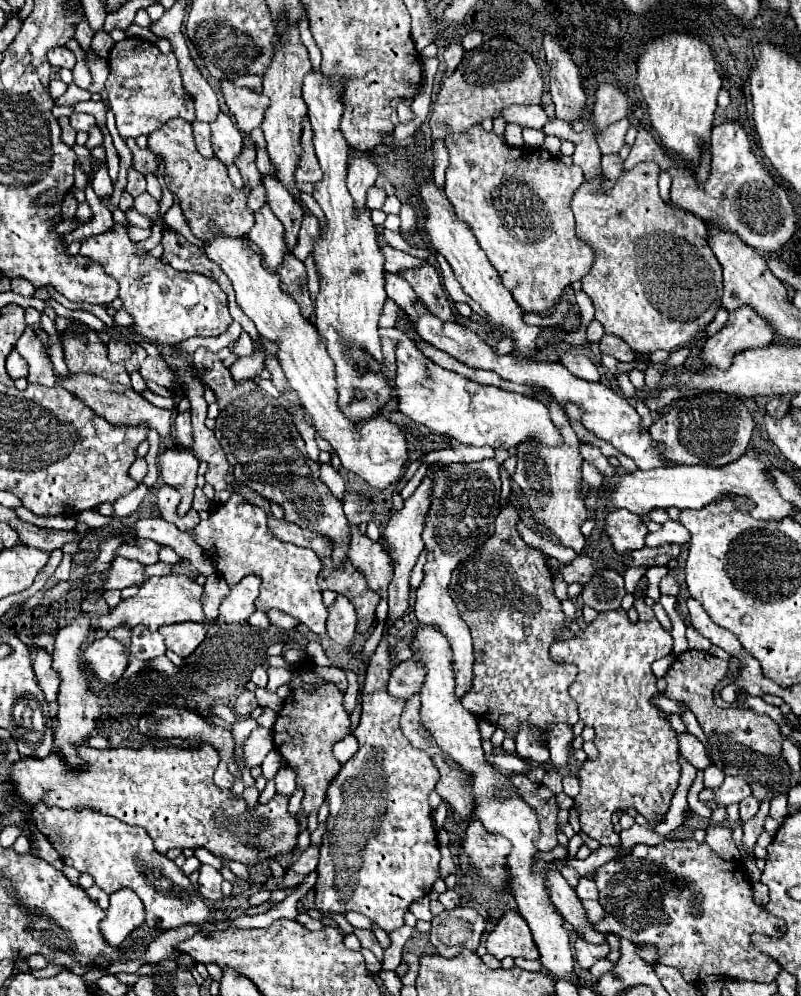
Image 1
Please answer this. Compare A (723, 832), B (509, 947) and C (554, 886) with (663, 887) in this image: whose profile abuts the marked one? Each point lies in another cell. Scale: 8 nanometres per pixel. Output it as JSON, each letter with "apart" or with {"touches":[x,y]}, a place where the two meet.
{"A":{"touches":[719,854]},"B":"apart","C":{"touches":[597,931]}}

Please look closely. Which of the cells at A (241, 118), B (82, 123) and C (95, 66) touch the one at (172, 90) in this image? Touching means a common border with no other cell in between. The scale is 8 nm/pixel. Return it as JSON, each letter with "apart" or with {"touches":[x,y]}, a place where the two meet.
{"A":"apart","B":"apart","C":{"touches":[108,73]}}

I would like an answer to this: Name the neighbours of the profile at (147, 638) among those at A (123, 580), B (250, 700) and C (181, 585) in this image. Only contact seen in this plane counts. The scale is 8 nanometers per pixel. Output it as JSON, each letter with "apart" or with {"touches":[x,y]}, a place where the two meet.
{"A":"apart","B":"apart","C":{"touches":[145,627]}}

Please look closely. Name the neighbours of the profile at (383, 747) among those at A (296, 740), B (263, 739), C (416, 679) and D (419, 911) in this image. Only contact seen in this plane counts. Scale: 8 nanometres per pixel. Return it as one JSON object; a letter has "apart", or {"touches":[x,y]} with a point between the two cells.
{"A":{"touches":[331,781]},"B":"apart","C":{"touches":[388,691]},"D":{"touches":[416,899]}}

